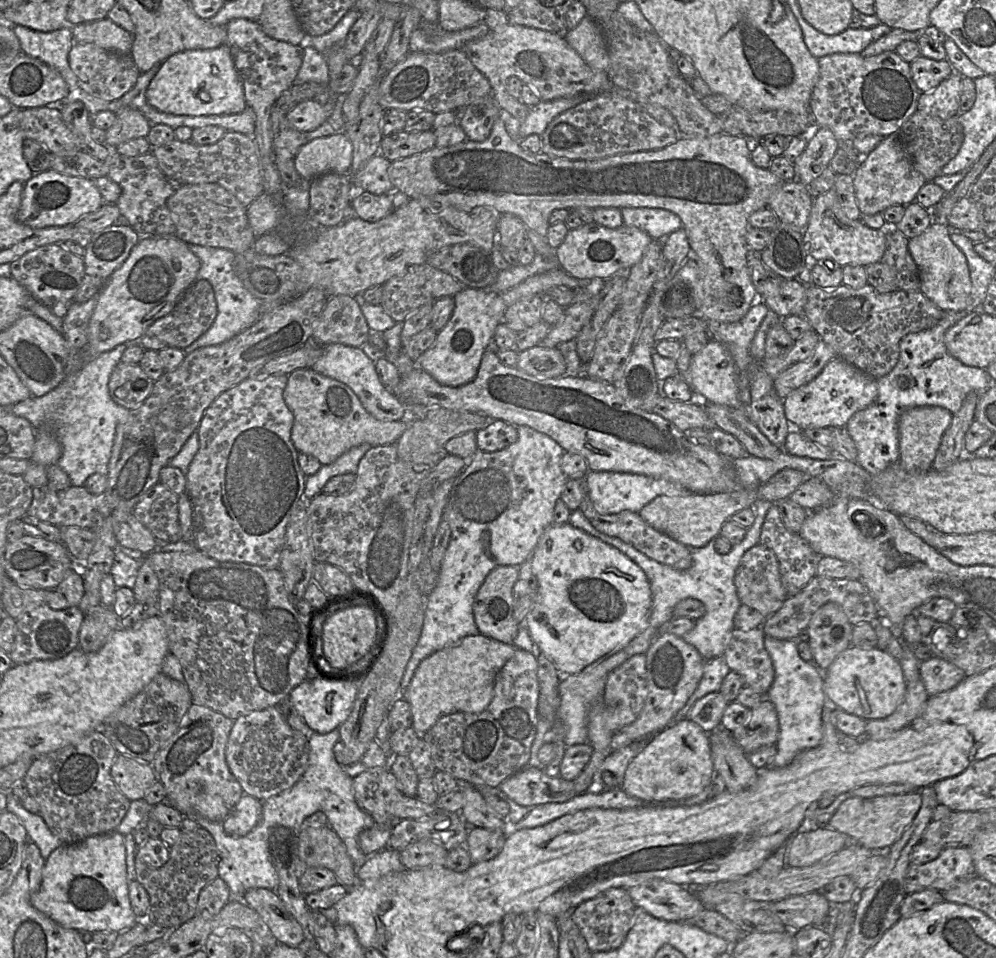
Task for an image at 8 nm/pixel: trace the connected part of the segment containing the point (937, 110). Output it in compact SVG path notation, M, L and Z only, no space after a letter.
M954 71L935 89L921 93L917 110L941 119L959 115L962 78L959 73Z

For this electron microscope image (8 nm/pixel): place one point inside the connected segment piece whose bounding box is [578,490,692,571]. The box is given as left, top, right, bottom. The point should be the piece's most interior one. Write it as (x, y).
(629, 527)

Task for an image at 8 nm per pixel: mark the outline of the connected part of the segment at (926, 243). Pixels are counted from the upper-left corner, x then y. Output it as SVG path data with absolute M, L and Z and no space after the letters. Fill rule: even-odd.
M936 220L920 235L909 240L909 251L918 267L920 291L944 312L965 311L970 304L971 278L964 253L952 242L950 227L944 220Z

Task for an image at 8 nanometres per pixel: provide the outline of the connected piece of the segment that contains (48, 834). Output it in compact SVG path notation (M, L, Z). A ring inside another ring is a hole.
M8 793L6 810L14 813L25 827L30 842L34 842L42 857L46 860L50 854L63 842L49 829L44 819L39 814L29 812L23 807L19 798Z

